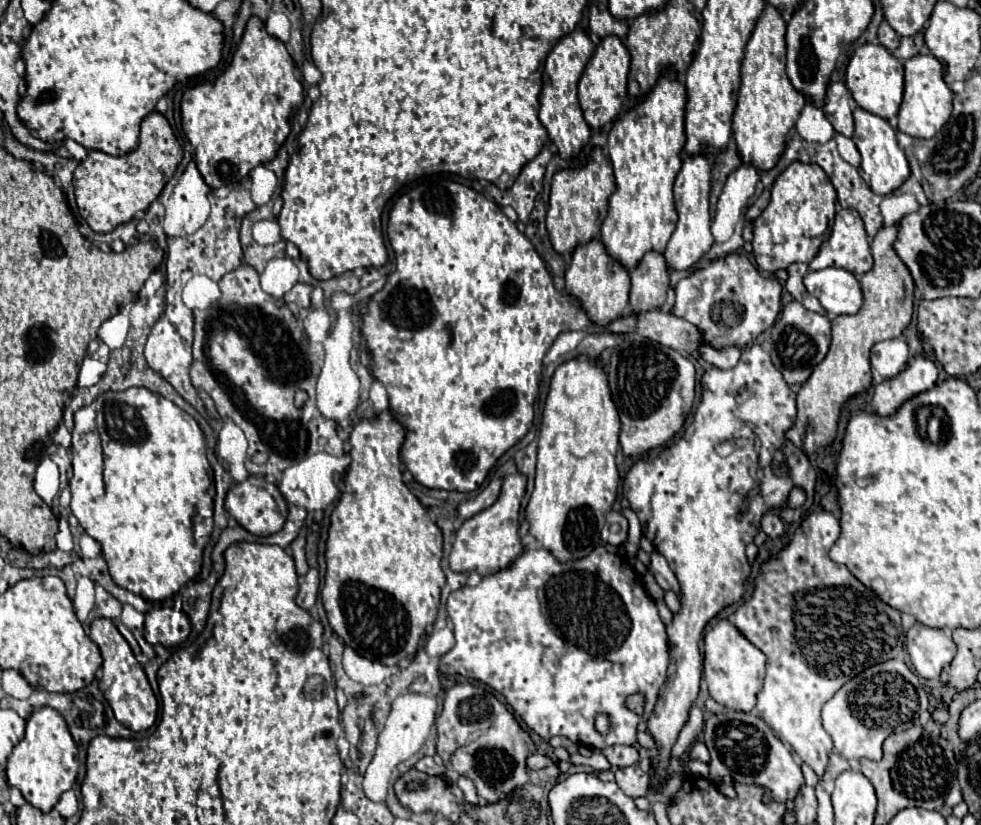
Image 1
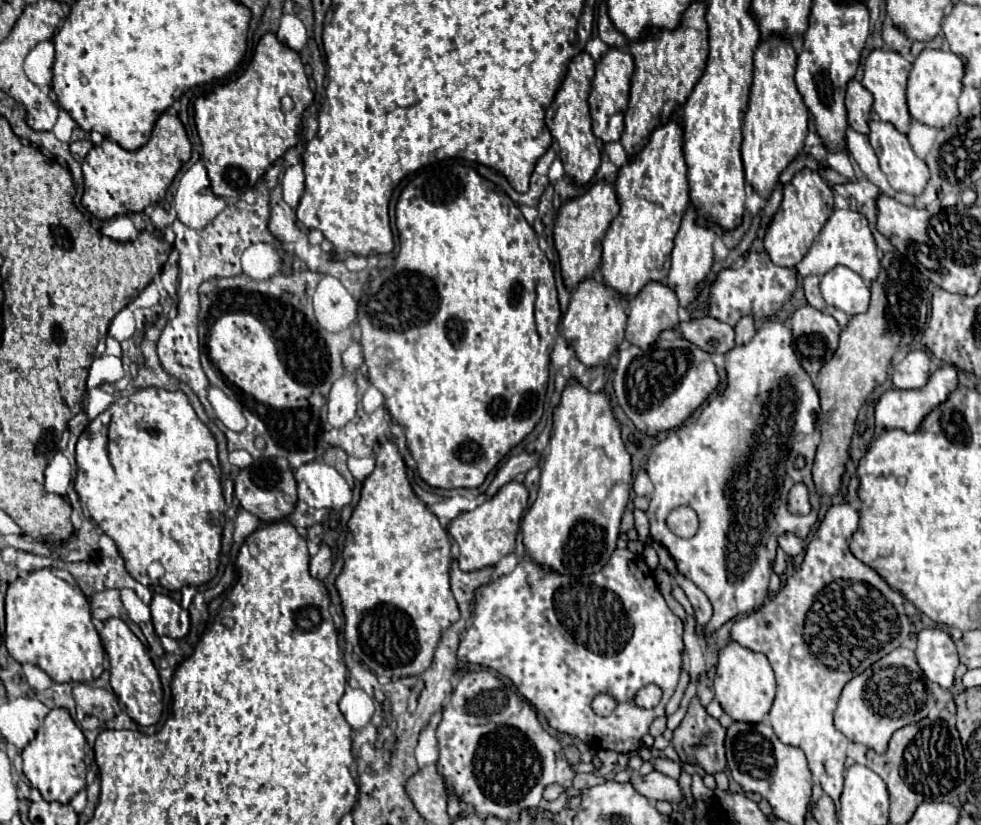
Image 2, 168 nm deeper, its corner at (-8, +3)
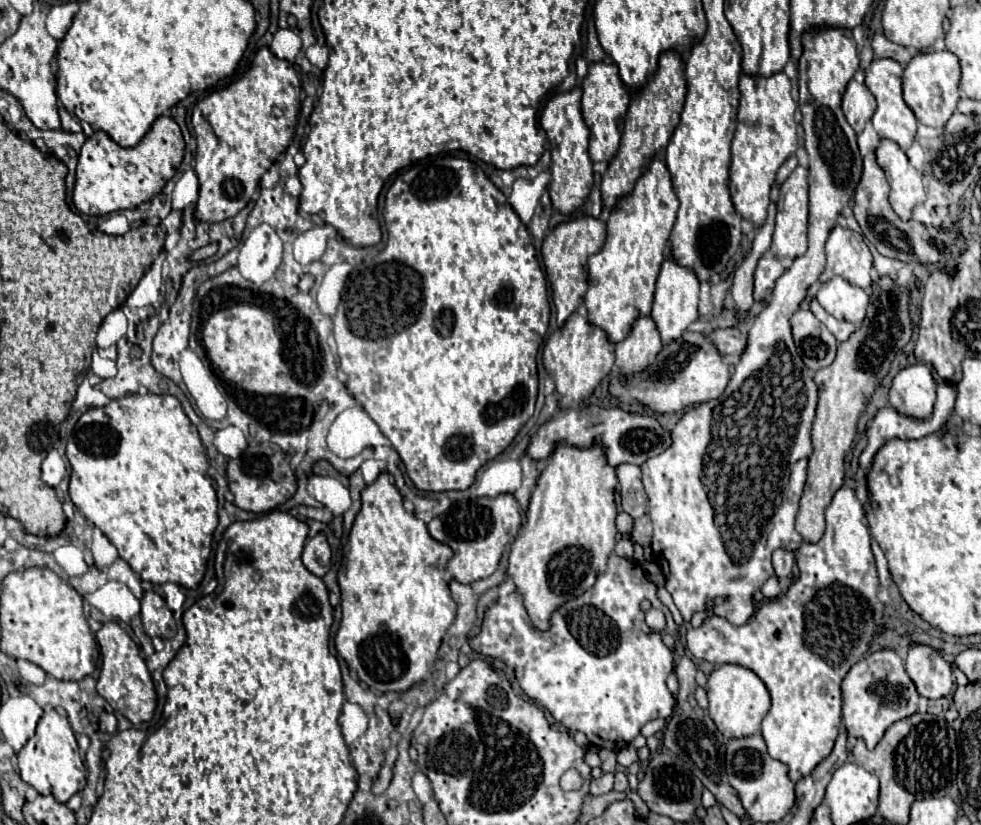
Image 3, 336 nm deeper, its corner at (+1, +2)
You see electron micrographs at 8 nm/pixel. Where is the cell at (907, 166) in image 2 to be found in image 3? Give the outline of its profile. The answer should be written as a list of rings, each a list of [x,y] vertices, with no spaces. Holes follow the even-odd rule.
[[[887,138],[881,140],[881,146],[875,150],[875,154],[891,184],[889,202],[893,210],[901,220],[911,220],[913,208],[925,202],[923,176],[911,166],[907,154]]]

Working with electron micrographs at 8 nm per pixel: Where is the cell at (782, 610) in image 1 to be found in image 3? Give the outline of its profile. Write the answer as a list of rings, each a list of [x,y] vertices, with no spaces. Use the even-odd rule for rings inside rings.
[[[841,486],[827,512],[825,512],[825,518],[827,518],[827,530],[823,534],[823,538],[817,542],[817,544],[803,544],[801,548],[795,550],[795,560],[797,560],[797,566],[799,566],[799,572],[801,576],[789,586],[787,594],[775,598],[775,600],[769,600],[767,604],[763,604],[757,614],[743,626],[733,626],[729,624],[725,618],[719,618],[719,616],[711,616],[709,620],[705,620],[705,624],[701,628],[689,628],[687,630],[687,648],[691,650],[691,654],[697,658],[697,660],[707,660],[711,664],[739,664],[743,668],[749,668],[753,670],[767,686],[769,694],[771,694],[771,710],[769,714],[763,718],[763,740],[767,744],[767,752],[771,758],[783,762],[787,768],[789,768],[789,778],[795,782],[795,778],[801,774],[801,776],[807,776],[823,758],[827,758],[831,754],[831,748],[833,748],[833,742],[839,734],[839,724],[841,724],[841,682],[845,678],[845,674],[849,672],[849,668],[853,664],[857,664],[863,654],[867,652],[867,646],[871,642],[871,638],[875,636],[875,632],[883,630],[883,604],[879,602],[877,598],[877,590],[879,590],[879,578],[877,578],[877,566],[875,566],[875,558],[873,558],[873,552],[871,552],[871,546],[869,546],[869,528],[867,528],[867,522],[865,522],[865,510],[859,502],[859,498],[855,496],[855,490],[851,486]]]

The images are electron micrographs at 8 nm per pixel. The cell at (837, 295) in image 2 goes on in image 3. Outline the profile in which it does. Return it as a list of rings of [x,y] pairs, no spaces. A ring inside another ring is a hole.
[[[835,276],[817,292],[817,302],[837,320],[861,324],[869,306],[869,294],[863,288],[851,286],[847,280]]]

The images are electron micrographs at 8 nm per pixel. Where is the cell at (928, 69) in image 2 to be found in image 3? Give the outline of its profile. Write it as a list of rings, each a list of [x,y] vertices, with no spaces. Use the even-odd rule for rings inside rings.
[[[947,50],[917,54],[911,58],[903,72],[903,96],[921,124],[933,128],[943,128],[947,124],[959,102],[959,78],[959,58]]]

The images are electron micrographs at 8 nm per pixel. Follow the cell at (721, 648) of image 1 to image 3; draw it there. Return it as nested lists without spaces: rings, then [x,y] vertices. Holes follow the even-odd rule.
[[[723,664],[709,674],[705,690],[709,696],[709,716],[723,736],[743,738],[743,736],[753,736],[761,730],[761,720],[771,708],[771,698],[767,686],[755,672],[743,666]]]

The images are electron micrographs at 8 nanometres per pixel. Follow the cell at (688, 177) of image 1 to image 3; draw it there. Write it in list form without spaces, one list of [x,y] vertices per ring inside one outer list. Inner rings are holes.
[[[671,256],[665,258],[661,264],[661,272],[657,278],[657,288],[655,288],[655,300],[653,300],[653,312],[651,318],[659,330],[661,342],[671,344],[673,340],[679,340],[683,332],[689,328],[691,322],[699,318],[697,314],[697,298],[699,298],[699,282],[697,276],[689,268],[681,268],[673,262]]]

